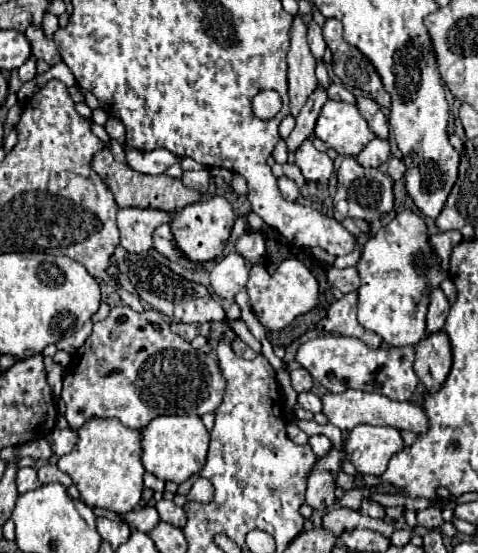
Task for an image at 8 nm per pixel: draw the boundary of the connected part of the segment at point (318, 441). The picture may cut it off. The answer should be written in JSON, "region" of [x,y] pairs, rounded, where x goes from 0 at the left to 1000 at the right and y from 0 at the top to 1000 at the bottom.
{"region":[[[659,787],[659,790],[651,790],[651,794],[646,794],[646,805],[651,805],[655,819],[663,823],[663,834],[692,816],[692,797],[688,797],[680,787]]]}

